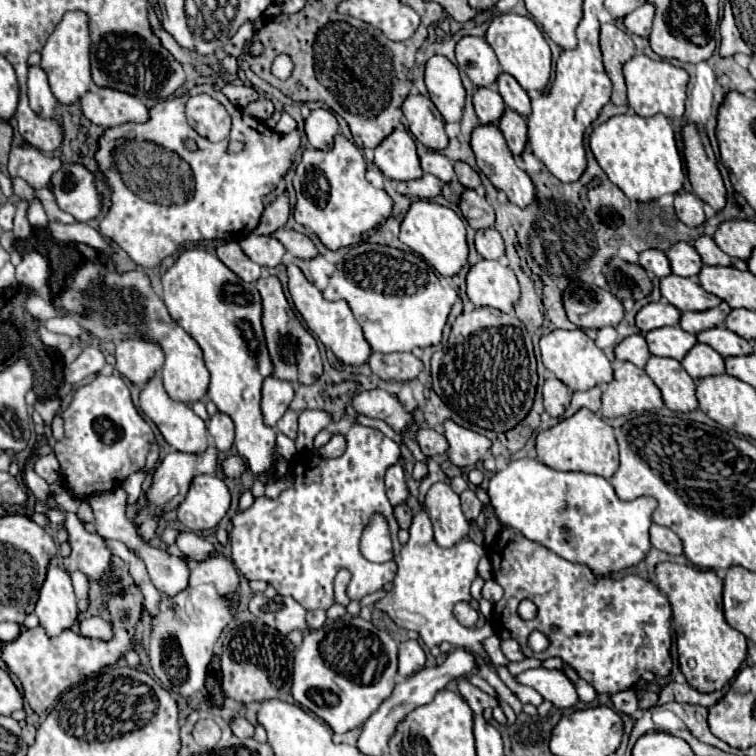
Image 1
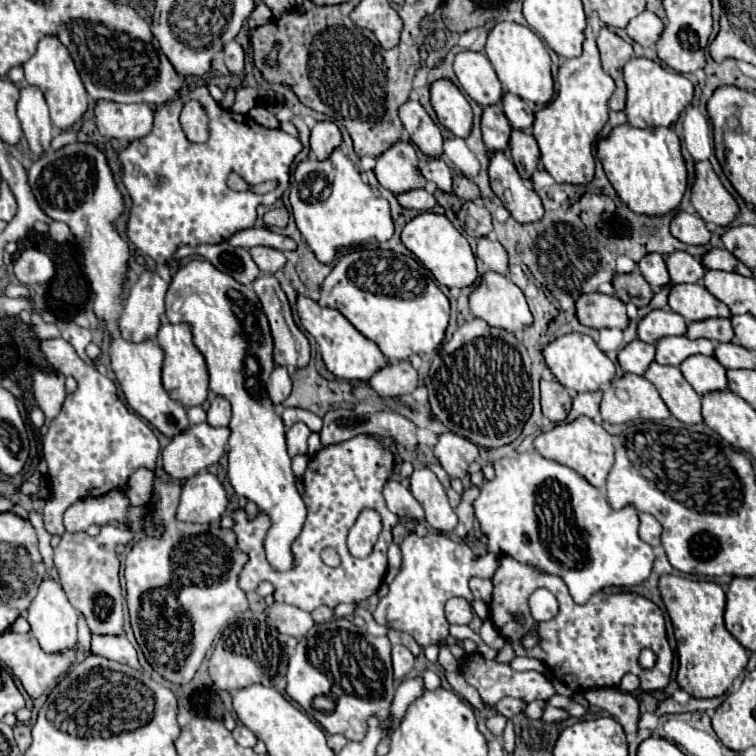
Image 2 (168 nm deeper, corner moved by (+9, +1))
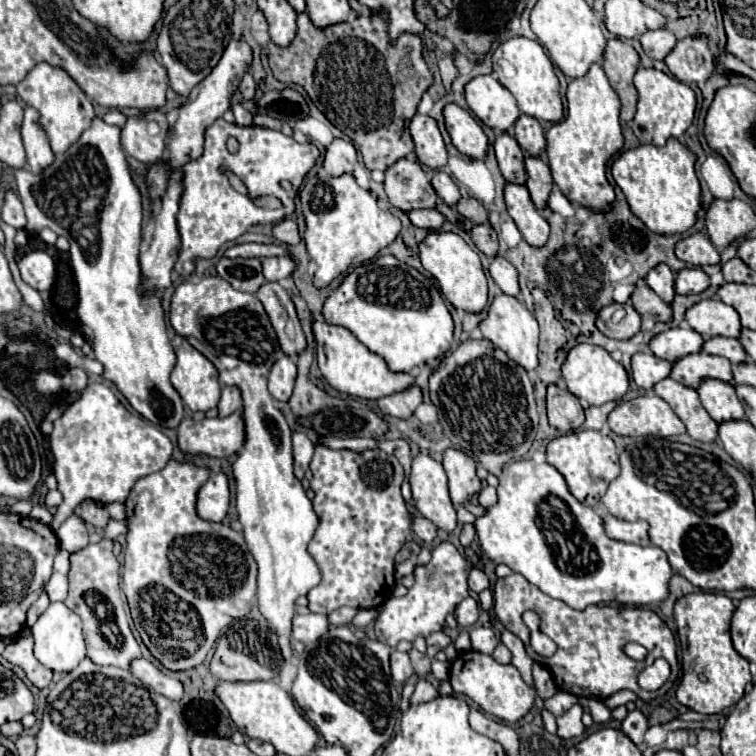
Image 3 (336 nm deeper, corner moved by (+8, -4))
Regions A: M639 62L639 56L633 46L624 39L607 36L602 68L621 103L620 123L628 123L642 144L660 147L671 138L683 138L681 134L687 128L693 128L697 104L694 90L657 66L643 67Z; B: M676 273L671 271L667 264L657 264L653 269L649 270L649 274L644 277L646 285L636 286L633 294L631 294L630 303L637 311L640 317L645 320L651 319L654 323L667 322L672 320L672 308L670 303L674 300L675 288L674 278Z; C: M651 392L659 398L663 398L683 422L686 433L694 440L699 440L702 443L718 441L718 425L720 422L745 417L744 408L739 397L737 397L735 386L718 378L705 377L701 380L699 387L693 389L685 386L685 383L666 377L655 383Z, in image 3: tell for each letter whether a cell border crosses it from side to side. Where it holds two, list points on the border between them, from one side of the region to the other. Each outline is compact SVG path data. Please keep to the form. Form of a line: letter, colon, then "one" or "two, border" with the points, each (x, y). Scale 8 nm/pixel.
A: two, border (640, 66), (635, 71), (633, 77), (637, 98), (635, 111), (629, 123)
B: two, border (646, 285), (658, 295), (669, 303)
C: two, border (696, 389), (696, 394), (702, 407), (717, 425)

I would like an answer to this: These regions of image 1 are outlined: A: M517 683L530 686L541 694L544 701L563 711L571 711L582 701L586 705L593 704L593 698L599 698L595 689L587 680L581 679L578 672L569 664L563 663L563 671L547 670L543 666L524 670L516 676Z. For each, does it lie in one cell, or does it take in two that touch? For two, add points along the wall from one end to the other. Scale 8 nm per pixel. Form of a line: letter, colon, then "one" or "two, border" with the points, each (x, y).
A: two, border (562, 672), (572, 684), (579, 700)

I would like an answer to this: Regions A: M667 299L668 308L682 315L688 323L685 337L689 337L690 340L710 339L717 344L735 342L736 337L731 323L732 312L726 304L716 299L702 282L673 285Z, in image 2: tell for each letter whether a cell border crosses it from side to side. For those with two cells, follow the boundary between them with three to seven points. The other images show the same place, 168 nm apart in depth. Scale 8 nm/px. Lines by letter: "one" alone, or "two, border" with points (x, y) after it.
A: two, border (730, 319), (727, 317), (713, 317), (694, 320), (688, 323)

